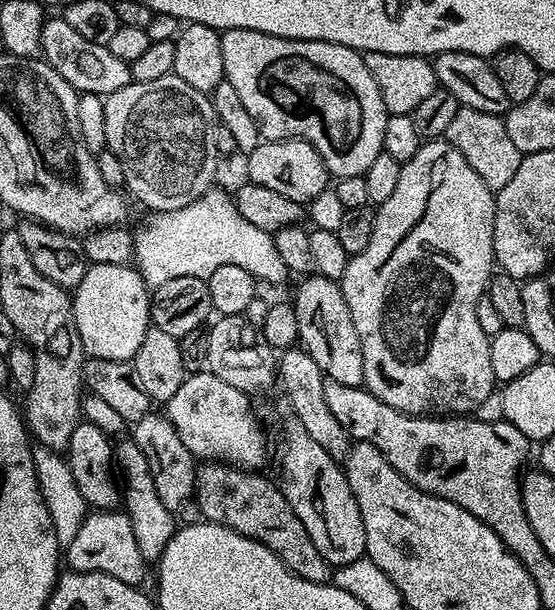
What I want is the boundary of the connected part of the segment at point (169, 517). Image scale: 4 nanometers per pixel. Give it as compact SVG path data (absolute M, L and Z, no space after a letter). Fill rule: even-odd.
M134 440L118 443L117 466L121 471L121 502L125 513L131 517L133 536L137 536L137 548L141 550L144 562L158 563L177 529L176 515L165 504L161 504L161 496L157 496L157 484L153 484L153 476L149 468L149 460L145 460L145 452L137 448Z

